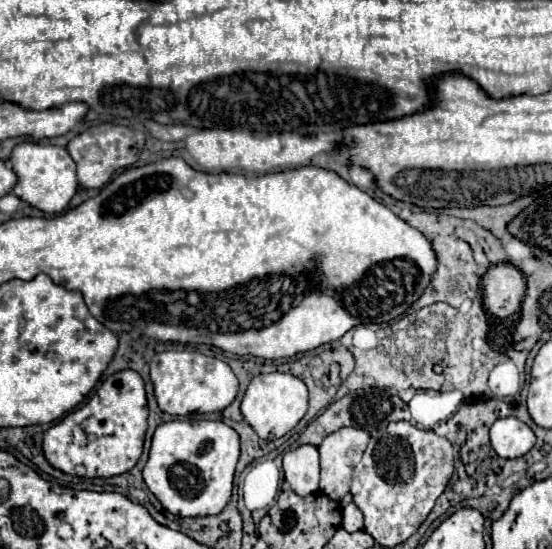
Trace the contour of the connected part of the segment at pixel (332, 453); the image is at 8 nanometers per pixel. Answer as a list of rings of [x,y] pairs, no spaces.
[[[344,427],[330,433],[320,451],[320,491],[334,501],[342,501],[350,491],[352,469],[362,459],[362,453],[370,441],[364,429]]]

